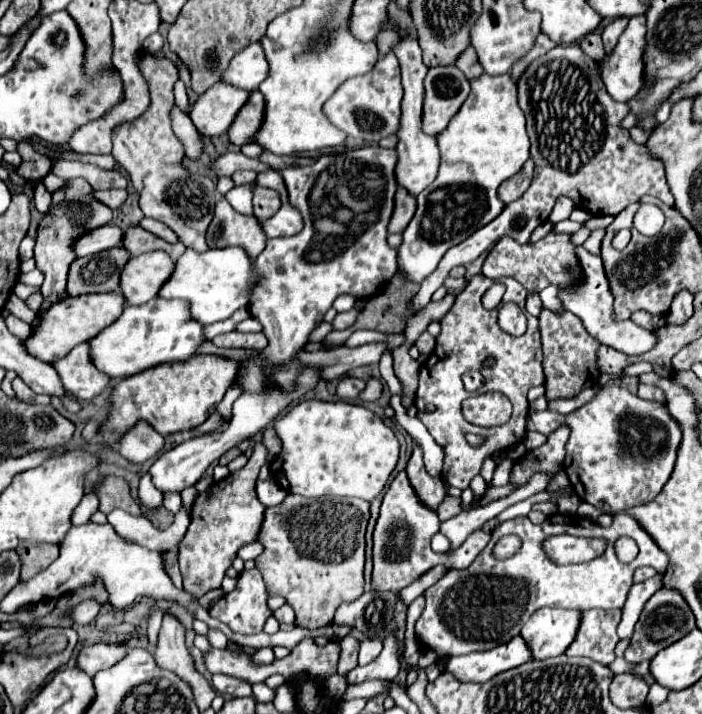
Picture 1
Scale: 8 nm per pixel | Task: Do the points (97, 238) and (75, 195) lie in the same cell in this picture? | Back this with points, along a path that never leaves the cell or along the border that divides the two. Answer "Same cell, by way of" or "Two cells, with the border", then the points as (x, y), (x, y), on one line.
Two cells, with the border (77, 258), (73, 250), (74, 241), (77, 240), (78, 237), (81, 237), (84, 233), (89, 232), (89, 230), (97, 229), (102, 225), (109, 224)

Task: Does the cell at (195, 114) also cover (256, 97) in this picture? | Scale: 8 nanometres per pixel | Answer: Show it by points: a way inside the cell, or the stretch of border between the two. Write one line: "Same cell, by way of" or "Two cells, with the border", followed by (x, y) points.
Two cells, with the border (226, 137), (228, 129), (232, 126), (234, 119), (238, 116), (239, 110), (242, 109), (242, 107), (246, 105), (246, 103), (249, 101), (251, 92)

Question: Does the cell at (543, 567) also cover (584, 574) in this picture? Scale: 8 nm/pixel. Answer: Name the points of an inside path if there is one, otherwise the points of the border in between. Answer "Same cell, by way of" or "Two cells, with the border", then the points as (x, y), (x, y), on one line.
Same cell, by way of (563, 572)

